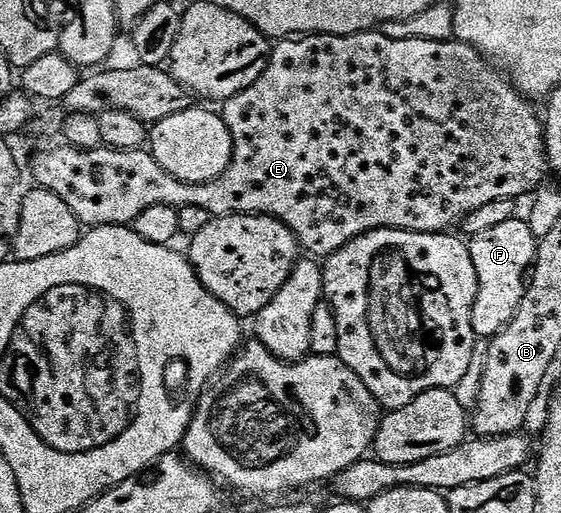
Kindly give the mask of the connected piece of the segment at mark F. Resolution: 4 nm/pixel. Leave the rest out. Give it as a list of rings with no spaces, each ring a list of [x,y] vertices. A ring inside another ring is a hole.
[[[515,217],[504,221],[504,225],[495,225],[488,229],[488,233],[480,233],[469,240],[470,256],[472,265],[476,265],[476,277],[478,278],[478,292],[472,309],[472,329],[479,340],[489,341],[495,335],[499,335],[516,317],[520,309],[520,301],[526,296],[528,286],[528,272],[533,268],[534,256],[538,253],[540,240],[533,235],[527,220]]]

